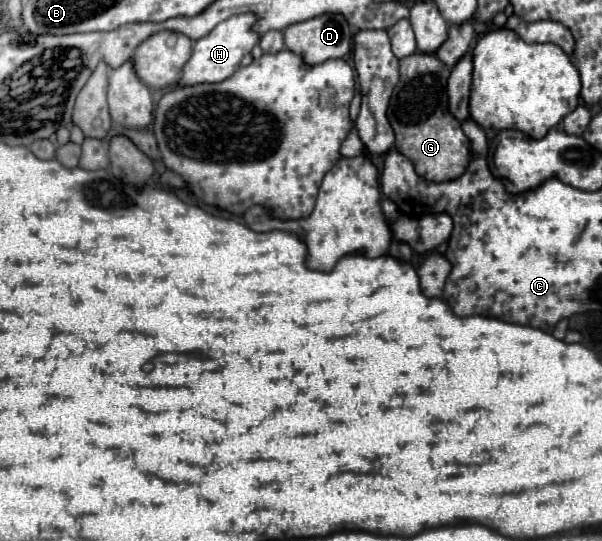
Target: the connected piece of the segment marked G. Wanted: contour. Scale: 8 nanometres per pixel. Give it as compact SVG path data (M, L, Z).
M416 52L400 60L400 82L394 88L388 120L396 132L396 148L408 156L416 168L416 174L428 182L446 182L454 180L464 174L470 156L470 140L460 128L460 122L448 112L448 94L446 94L446 80L450 76L450 68L436 54L422 54Z

